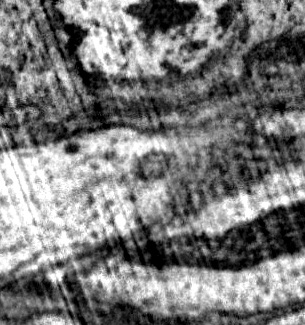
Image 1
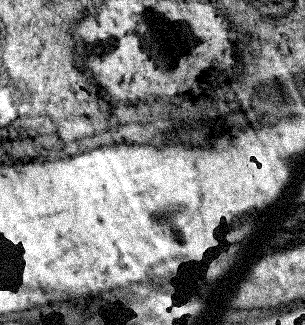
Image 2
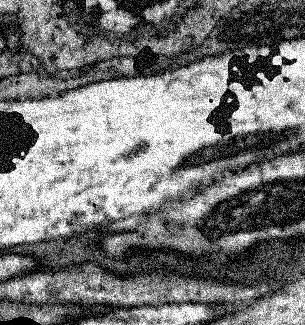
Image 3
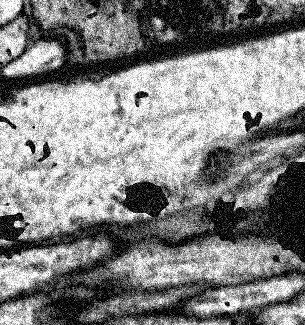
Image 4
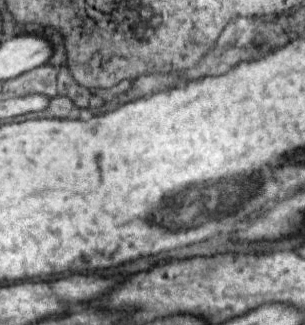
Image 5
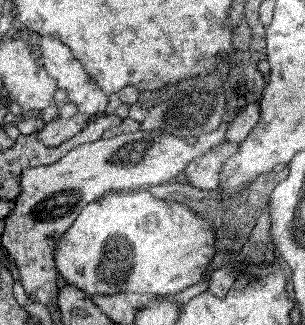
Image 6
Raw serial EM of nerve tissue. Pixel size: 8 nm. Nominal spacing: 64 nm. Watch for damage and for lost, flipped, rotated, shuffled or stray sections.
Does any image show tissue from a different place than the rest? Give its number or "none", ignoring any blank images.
6

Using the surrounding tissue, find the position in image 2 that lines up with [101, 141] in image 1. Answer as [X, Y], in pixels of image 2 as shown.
[110, 167]

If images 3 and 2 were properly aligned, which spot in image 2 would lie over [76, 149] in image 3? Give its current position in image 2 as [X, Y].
[106, 203]

